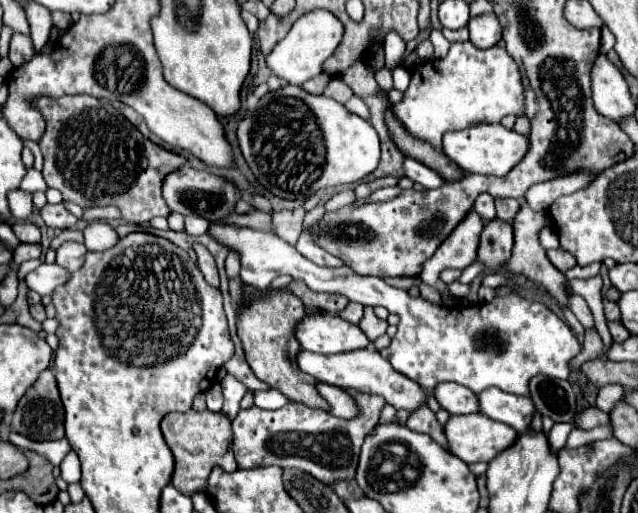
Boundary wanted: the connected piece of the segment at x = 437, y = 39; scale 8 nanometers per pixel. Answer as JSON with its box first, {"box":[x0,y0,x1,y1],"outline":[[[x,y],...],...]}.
{"box":[429,30,451,58],"outline":[[[431,30],[429,40],[435,46],[435,58],[445,58],[447,52],[449,52],[449,48],[451,48],[451,42],[441,34],[441,30]]]}

